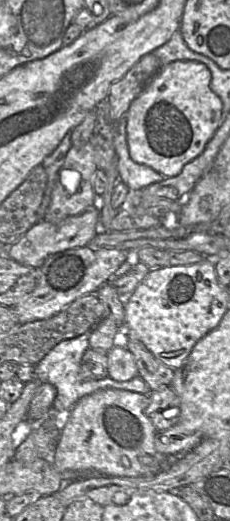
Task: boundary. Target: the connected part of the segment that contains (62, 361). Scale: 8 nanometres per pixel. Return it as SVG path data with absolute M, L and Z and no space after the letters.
M90 332L76 338L61 341L39 363L34 366L34 378L41 383L50 383L56 388L56 396L52 410L55 414L67 414L71 408L84 396L103 389L128 390L148 395L151 390L147 383L137 375L131 380L118 382L109 377L97 381L83 381L80 379L80 363L85 351L89 348Z

